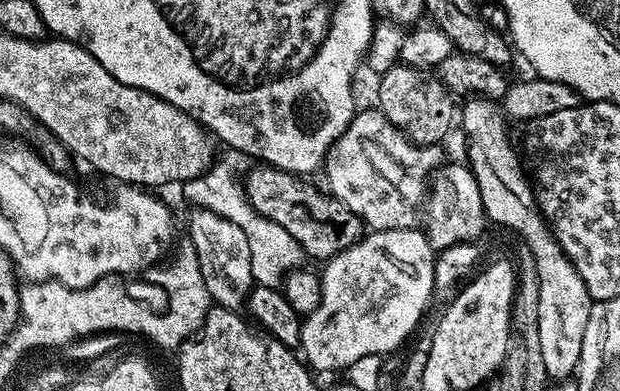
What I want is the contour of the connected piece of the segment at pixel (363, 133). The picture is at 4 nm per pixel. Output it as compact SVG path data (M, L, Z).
M378 108L360 109L355 119L341 132L339 139L327 149L325 171L327 170L326 189L334 194L345 208L349 208L363 221L364 227L371 230L409 230L419 218L419 205L423 197L428 197L429 183L436 170L444 165L442 145L418 146L409 141Z

